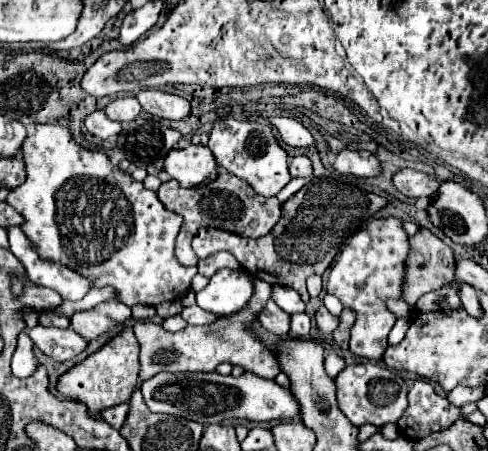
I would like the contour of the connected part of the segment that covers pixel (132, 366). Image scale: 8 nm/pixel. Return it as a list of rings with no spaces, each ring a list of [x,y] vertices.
[[[127,328],[125,332],[115,336],[107,346],[103,346],[99,352],[91,354],[87,360],[83,360],[81,364],[67,370],[59,378],[57,390],[65,398],[73,398],[73,400],[85,404],[89,408],[89,416],[95,420],[101,420],[101,412],[105,408],[111,408],[111,406],[131,400],[131,394],[135,392],[135,388],[139,384],[139,376],[137,376],[139,374],[139,358],[137,356],[139,356],[137,338],[135,338],[133,330]]]

